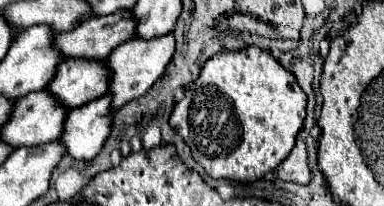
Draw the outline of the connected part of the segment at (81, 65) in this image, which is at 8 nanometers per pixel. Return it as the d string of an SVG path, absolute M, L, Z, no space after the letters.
M64 59L58 65L54 81L48 85L48 91L56 95L64 107L76 109L92 99L106 95L108 81L110 69L106 69L106 59L102 61Z

